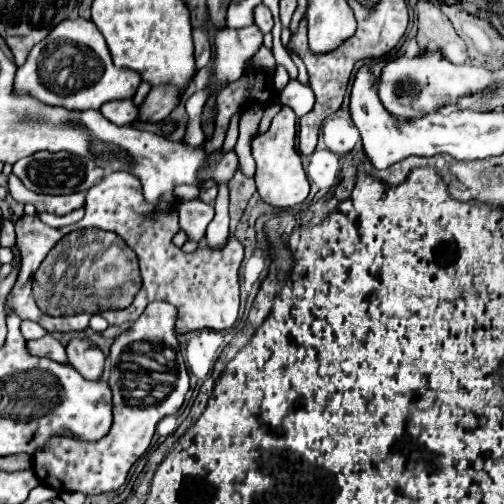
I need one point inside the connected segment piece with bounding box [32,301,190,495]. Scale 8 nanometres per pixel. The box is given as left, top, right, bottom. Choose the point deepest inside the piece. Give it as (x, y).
(154, 380)

